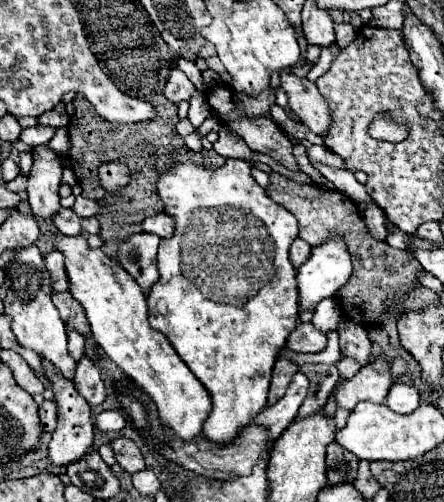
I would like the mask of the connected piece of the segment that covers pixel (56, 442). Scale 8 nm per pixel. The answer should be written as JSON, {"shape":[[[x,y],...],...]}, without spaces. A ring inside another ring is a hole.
{"shape":[[[43,360],[43,368],[53,382],[57,408],[59,408],[59,422],[57,422],[57,428],[53,430],[53,438],[49,442],[49,462],[55,466],[65,466],[65,464],[71,464],[71,462],[83,458],[93,448],[95,424],[93,424],[93,416],[91,416],[91,406],[87,404],[87,400],[83,400],[83,396],[77,392],[73,382],[69,382],[65,376],[59,376],[59,372],[55,372],[51,362]]]}

